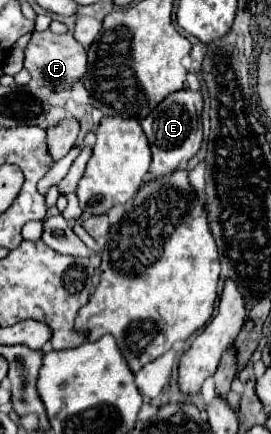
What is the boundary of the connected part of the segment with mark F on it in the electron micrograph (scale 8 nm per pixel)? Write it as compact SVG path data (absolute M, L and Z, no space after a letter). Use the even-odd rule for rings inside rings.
M49 29L43 33L37 33L31 37L27 49L25 49L25 69L31 73L33 81L49 91L65 91L71 89L71 85L85 77L87 71L87 53L85 49L75 41L71 33L55 35Z

